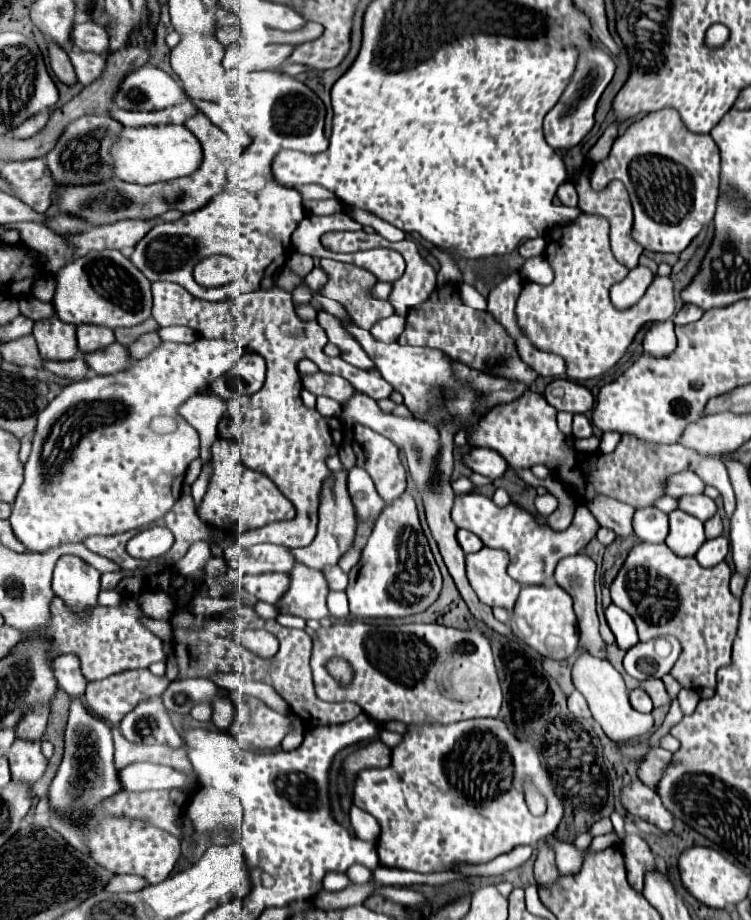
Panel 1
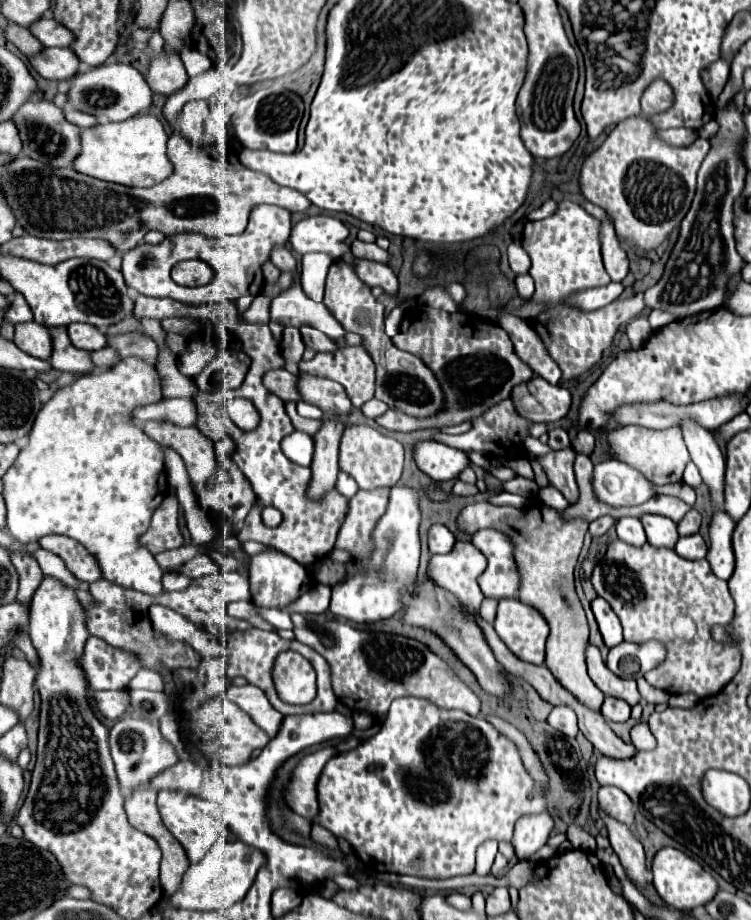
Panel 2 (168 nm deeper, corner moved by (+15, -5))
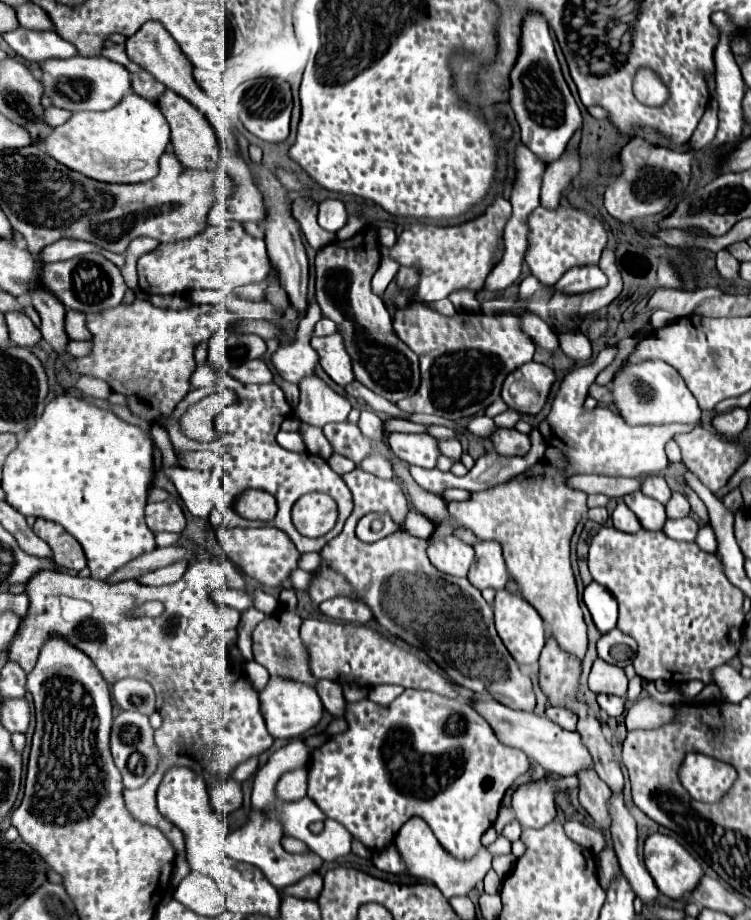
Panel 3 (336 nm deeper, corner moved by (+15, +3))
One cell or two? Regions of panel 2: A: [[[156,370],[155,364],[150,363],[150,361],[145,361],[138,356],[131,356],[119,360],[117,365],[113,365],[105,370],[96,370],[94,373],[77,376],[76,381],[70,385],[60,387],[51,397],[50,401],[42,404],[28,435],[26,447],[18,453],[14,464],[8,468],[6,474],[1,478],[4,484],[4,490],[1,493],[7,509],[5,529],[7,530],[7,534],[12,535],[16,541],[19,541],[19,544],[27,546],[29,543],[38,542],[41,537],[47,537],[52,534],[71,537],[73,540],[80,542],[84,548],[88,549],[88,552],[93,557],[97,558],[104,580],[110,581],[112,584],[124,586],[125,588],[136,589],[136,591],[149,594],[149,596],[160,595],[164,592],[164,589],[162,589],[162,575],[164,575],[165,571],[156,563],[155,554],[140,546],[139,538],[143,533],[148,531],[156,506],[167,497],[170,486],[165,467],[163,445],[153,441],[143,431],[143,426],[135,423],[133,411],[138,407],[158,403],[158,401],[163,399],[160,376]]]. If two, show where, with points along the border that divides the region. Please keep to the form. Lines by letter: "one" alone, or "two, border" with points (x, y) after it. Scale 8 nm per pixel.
A: one

